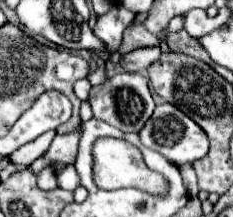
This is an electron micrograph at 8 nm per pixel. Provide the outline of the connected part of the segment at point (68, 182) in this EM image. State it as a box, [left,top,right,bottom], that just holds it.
[58,167,80,191]

